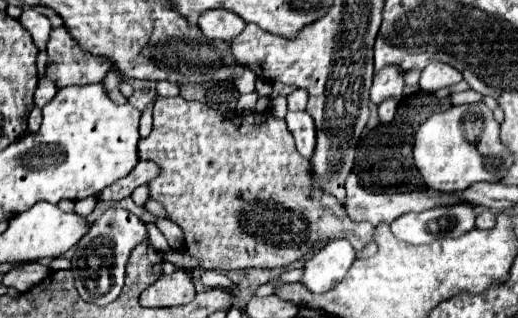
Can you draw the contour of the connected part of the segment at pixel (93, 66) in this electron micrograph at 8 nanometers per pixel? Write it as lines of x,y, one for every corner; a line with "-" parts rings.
65,27
51,31
47,43
47,77
53,79
59,89
67,85
101,83
111,67
111,59
83,51

